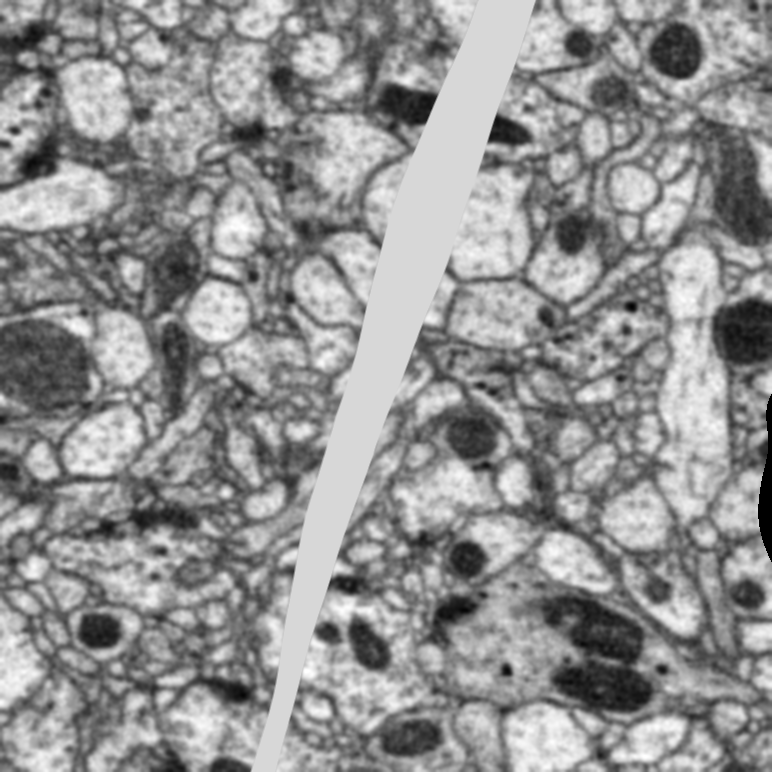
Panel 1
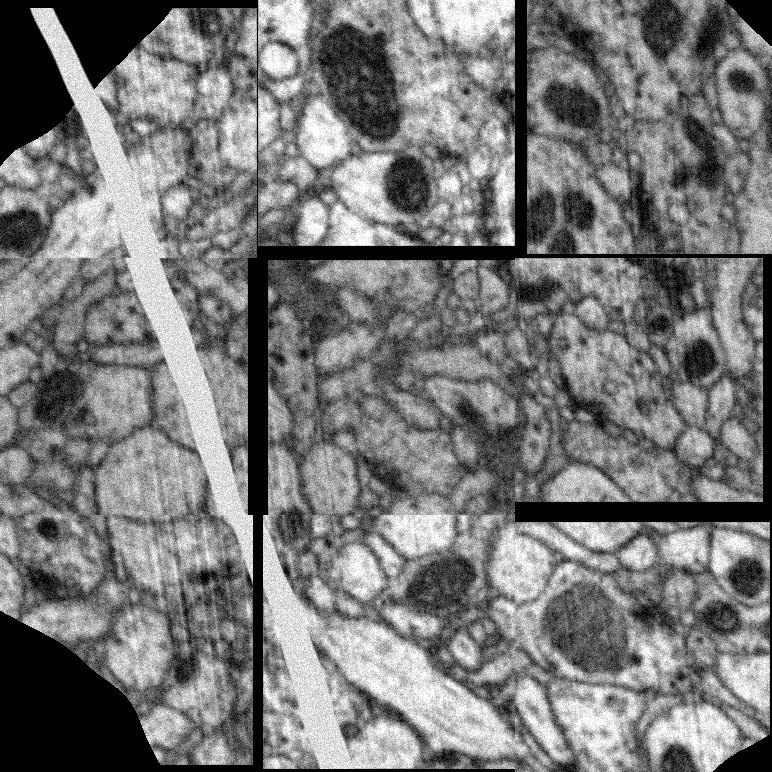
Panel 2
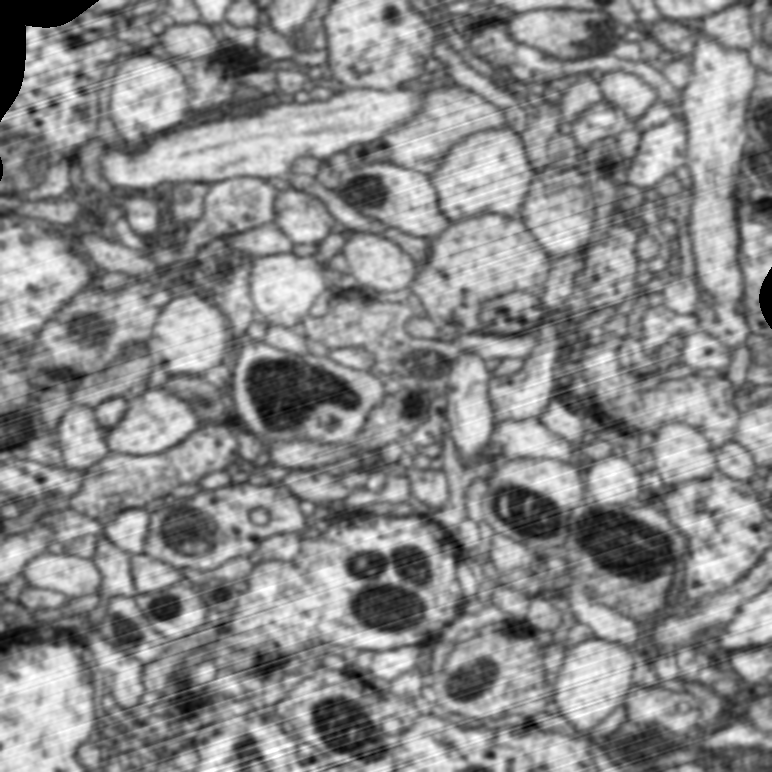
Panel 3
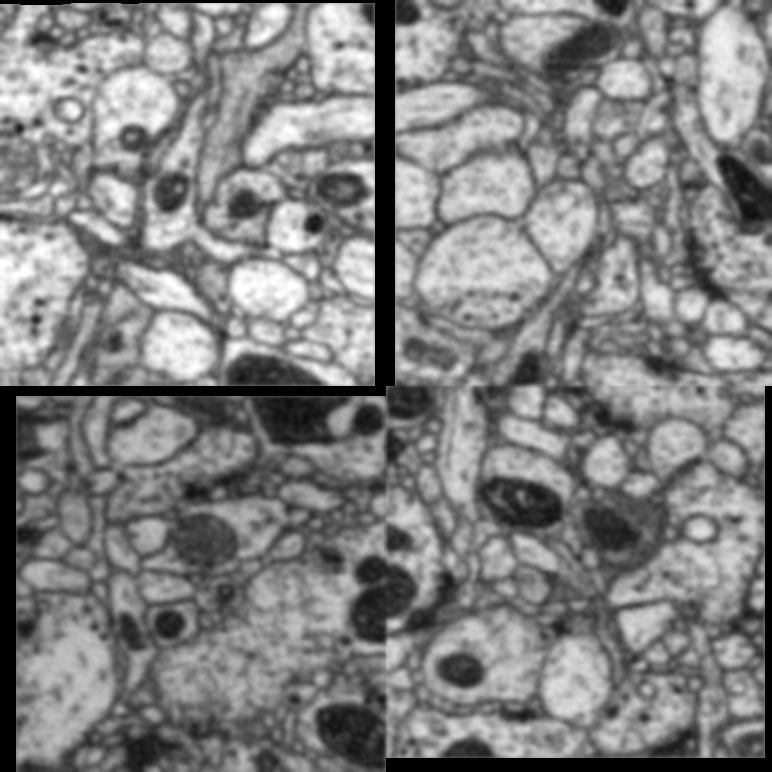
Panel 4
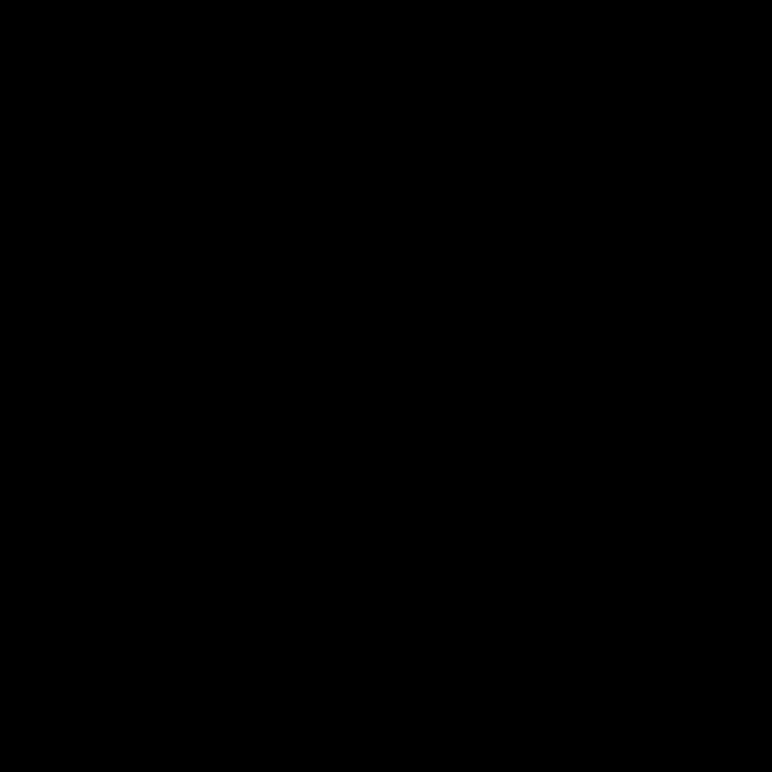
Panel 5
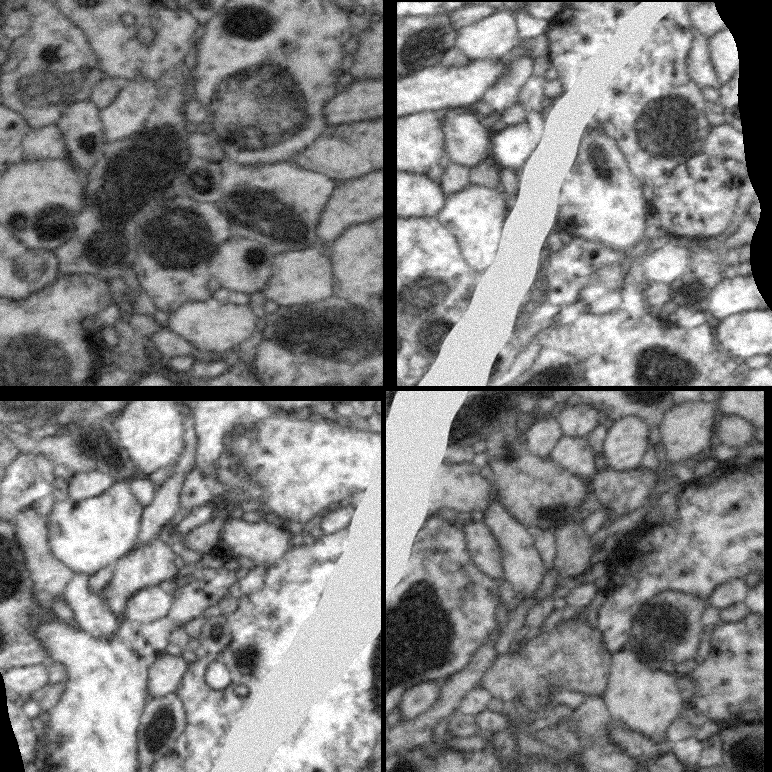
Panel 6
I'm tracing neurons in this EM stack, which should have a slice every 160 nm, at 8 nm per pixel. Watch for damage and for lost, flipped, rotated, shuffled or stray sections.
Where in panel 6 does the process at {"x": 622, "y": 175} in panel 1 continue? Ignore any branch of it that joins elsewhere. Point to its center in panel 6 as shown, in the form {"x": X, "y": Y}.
{"x": 493, "y": 38}

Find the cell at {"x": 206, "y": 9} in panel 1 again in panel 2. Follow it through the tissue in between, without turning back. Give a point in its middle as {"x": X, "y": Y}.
{"x": 213, "y": 754}

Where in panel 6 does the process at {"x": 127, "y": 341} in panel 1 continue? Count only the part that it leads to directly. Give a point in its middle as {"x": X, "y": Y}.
{"x": 152, "y": 429}

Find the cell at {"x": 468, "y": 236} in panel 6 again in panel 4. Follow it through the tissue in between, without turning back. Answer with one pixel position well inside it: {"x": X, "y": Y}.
{"x": 562, "y": 220}

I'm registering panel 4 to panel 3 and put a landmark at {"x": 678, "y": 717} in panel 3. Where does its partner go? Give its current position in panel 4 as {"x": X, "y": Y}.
{"x": 671, "y": 702}

